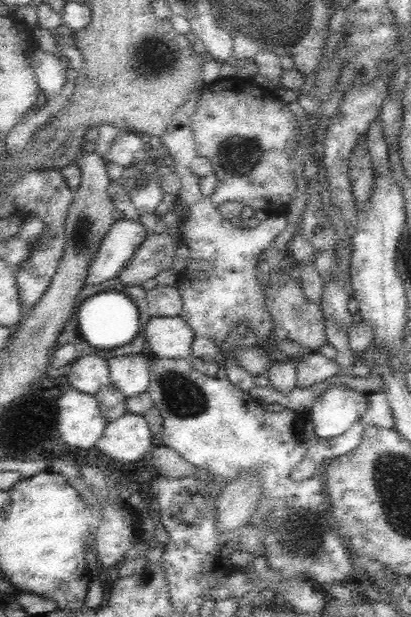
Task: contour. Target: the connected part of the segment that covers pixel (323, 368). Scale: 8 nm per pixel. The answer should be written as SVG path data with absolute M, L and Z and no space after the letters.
M319 351L300 356L297 359L297 382L299 388L307 388L342 371L342 367L334 359L329 359Z

